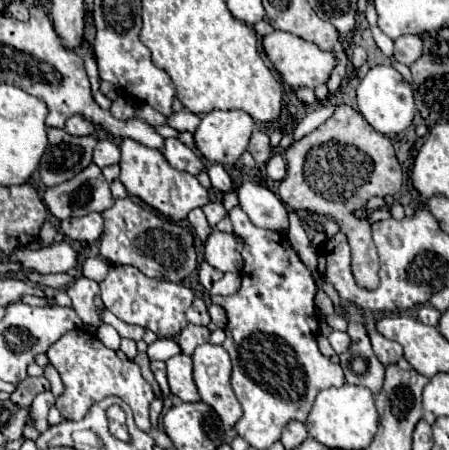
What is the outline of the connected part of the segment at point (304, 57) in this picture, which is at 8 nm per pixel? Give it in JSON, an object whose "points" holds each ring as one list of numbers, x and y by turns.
{"points":[[276,30,276,32,268,34,268,36,264,36,262,46,264,46,264,52,266,52,268,60,276,68,276,72,292,88,300,88,300,86,316,88,320,84,326,84,328,78,330,78,330,72,336,66,336,56,332,52,320,50,316,44,306,42,306,40,302,40,302,38,294,36,294,34,288,34,288,32]]}

